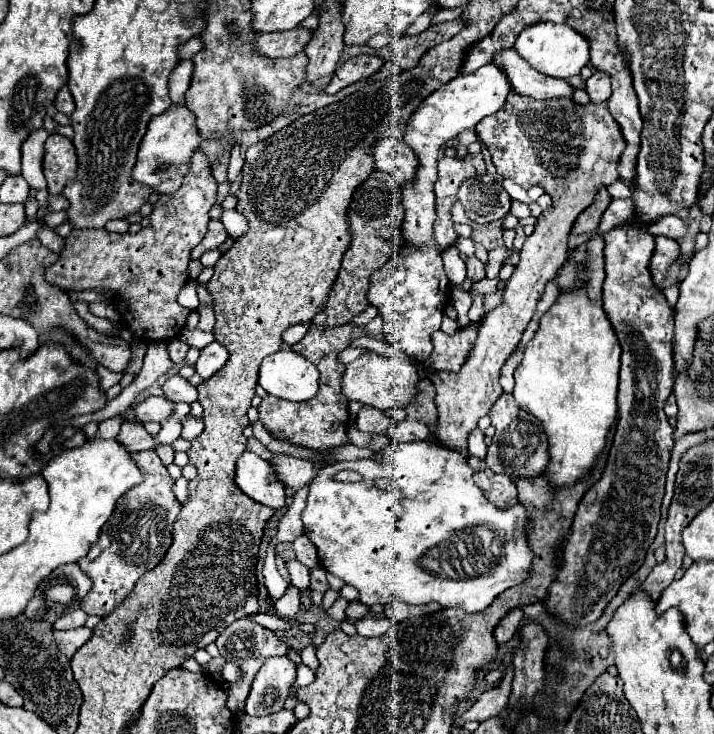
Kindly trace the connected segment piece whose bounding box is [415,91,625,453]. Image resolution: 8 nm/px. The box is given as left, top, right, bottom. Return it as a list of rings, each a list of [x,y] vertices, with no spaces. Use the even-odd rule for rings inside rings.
[[[511,91],[505,101],[505,107],[501,111],[485,117],[485,121],[481,121],[475,127],[481,141],[487,145],[487,149],[493,157],[497,173],[503,177],[511,177],[517,185],[525,187],[525,189],[529,189],[533,185],[541,185],[551,195],[553,207],[543,211],[543,215],[537,219],[535,231],[527,237],[527,241],[519,253],[521,261],[515,265],[513,275],[505,281],[501,305],[497,305],[495,309],[485,313],[485,317],[481,319],[481,323],[477,327],[477,339],[473,343],[465,363],[461,365],[461,369],[457,373],[453,373],[453,371],[433,373],[433,369],[429,369],[425,363],[415,361],[415,365],[421,367],[429,375],[429,379],[433,381],[433,385],[437,389],[435,405],[439,411],[439,421],[437,421],[435,437],[441,441],[443,447],[455,449],[459,453],[465,453],[465,445],[467,445],[467,437],[469,437],[467,433],[471,433],[471,429],[477,427],[477,421],[489,413],[493,403],[503,393],[503,389],[499,385],[499,371],[501,371],[503,363],[509,359],[509,355],[515,351],[527,323],[531,321],[531,317],[535,313],[535,305],[537,305],[539,297],[543,295],[545,283],[551,277],[555,277],[555,273],[559,271],[559,267],[567,259],[567,237],[569,237],[569,231],[571,231],[577,215],[583,209],[587,209],[589,203],[593,203],[593,197],[601,185],[611,185],[619,179],[617,177],[617,161],[625,149],[625,139],[621,137],[619,125],[613,123],[611,113],[607,111],[607,103],[591,103],[591,111],[589,111],[589,107],[577,105],[573,99],[559,99],[557,103],[559,105],[551,105],[549,101],[533,101],[529,97],[521,97],[515,91]]]

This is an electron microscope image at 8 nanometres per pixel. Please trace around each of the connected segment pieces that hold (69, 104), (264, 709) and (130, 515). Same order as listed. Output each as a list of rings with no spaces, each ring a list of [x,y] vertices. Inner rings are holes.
[[[65,87],[65,89],[61,89],[59,93],[57,93],[57,97],[55,97],[55,107],[57,107],[57,111],[61,111],[61,113],[65,113],[65,115],[71,115],[73,113],[73,109],[75,109],[75,103],[73,103],[73,97],[71,97],[71,93],[69,93],[69,89]]]
[[[271,657],[265,661],[253,681],[244,713],[260,717],[280,711],[295,681],[295,669],[297,667],[289,657]]]
[[[155,451],[133,453],[131,459],[139,465],[143,481],[121,495],[113,515],[99,533],[99,541],[93,543],[87,557],[79,561],[81,571],[93,579],[93,589],[81,601],[81,609],[87,615],[107,617],[125,603],[135,583],[163,561],[169,545],[173,543],[173,521],[181,509],[181,503],[173,495],[173,479]]]

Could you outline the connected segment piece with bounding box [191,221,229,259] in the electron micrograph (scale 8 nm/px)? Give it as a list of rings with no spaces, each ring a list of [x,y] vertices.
[[[209,221],[209,231],[205,235],[205,239],[191,251],[191,259],[199,259],[205,251],[209,249],[217,249],[225,239],[227,239],[227,231],[223,227],[221,221]]]

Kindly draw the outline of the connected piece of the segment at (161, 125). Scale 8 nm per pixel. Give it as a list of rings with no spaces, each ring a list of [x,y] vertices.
[[[171,105],[165,111],[165,115],[161,113],[151,117],[147,133],[139,145],[133,179],[153,187],[161,195],[175,193],[181,187],[183,177],[189,173],[189,163],[193,153],[199,149],[201,149],[201,143],[199,143],[199,133],[195,127],[193,113],[185,105]]]

